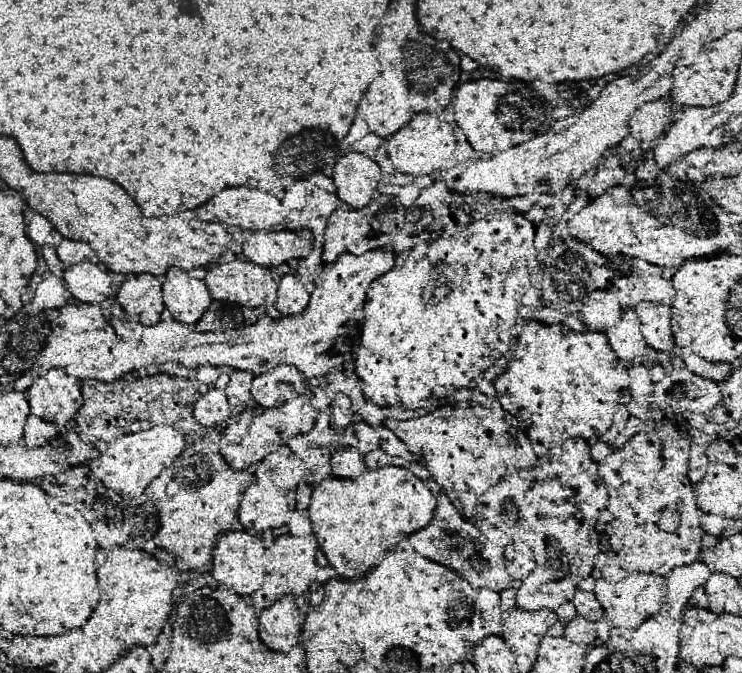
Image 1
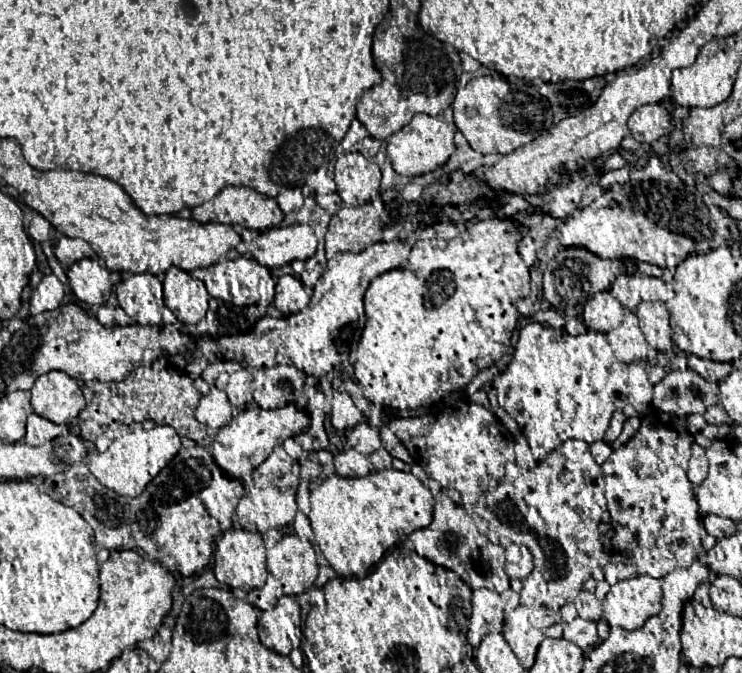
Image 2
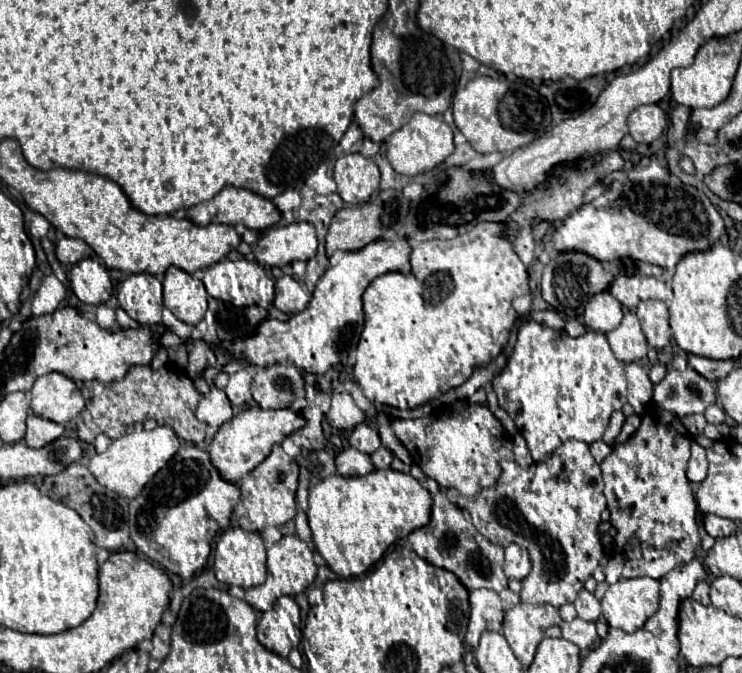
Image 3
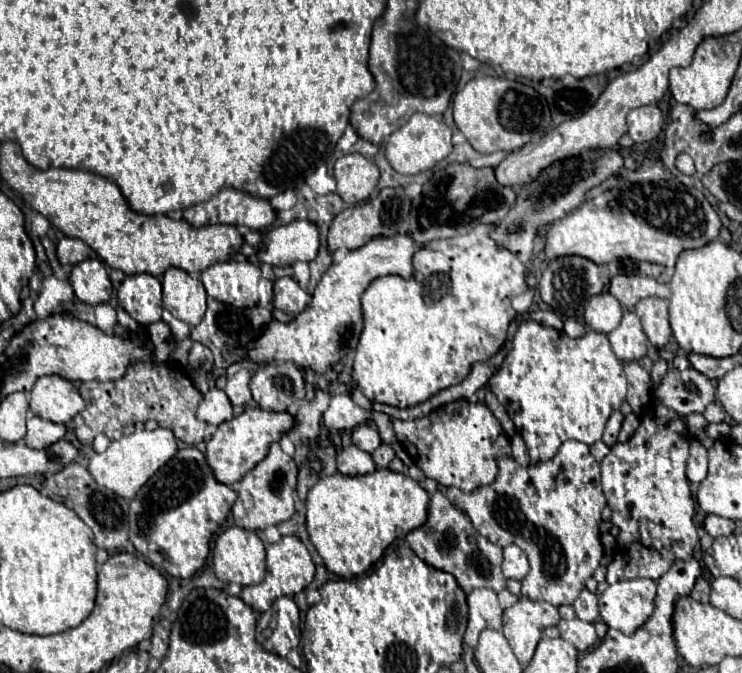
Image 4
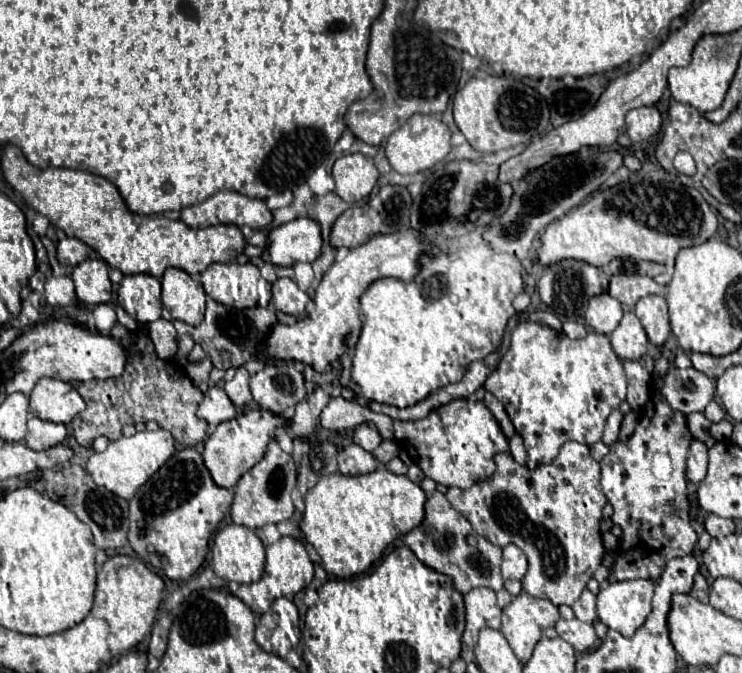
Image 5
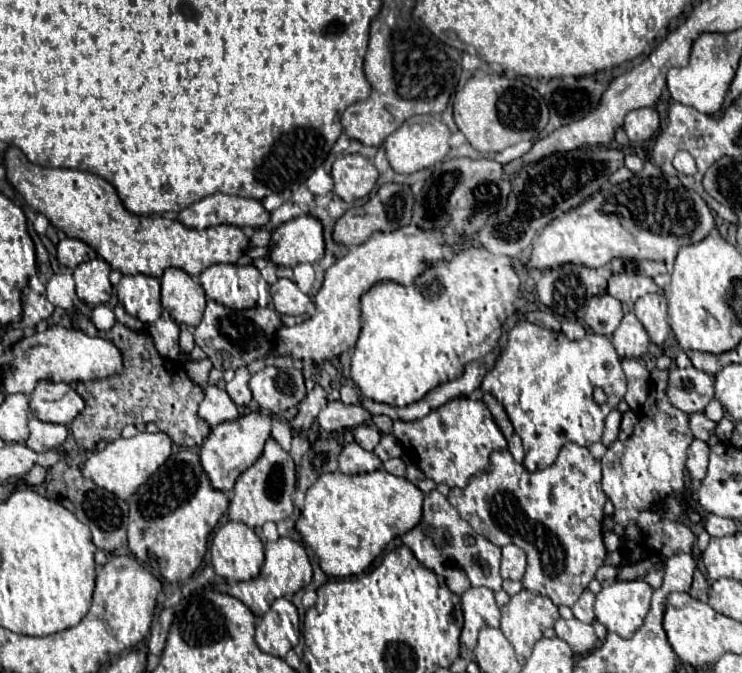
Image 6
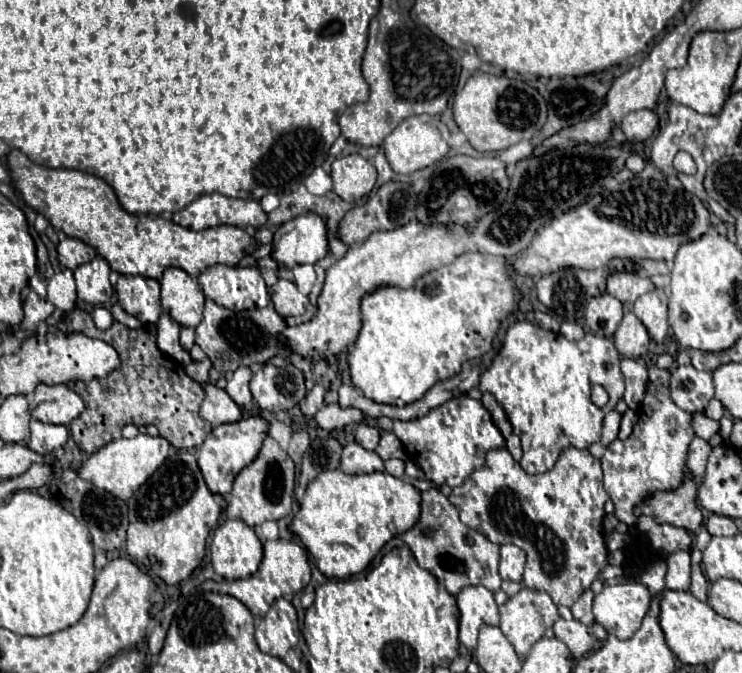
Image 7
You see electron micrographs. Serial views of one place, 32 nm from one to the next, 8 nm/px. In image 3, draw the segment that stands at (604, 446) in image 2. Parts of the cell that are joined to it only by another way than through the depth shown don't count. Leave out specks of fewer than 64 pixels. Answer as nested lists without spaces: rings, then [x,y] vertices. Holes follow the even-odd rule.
[[[598,440],[596,444],[590,444],[590,454],[594,456],[596,462],[602,462],[610,452],[612,452],[612,446],[608,446],[608,444],[602,442],[602,440]]]

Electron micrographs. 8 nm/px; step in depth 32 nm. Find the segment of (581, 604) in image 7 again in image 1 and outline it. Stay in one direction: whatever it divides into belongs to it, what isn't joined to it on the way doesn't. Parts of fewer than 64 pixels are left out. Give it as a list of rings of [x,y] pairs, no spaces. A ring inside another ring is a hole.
[[[576,592],[576,596],[572,600],[582,618],[592,620],[592,622],[598,622],[602,618],[602,608],[592,592]]]

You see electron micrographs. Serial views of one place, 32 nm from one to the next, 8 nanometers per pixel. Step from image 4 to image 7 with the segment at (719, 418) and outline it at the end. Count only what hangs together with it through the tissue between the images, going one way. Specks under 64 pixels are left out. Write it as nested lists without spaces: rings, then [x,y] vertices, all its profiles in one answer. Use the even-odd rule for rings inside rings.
[[[712,398],[710,404],[708,404],[708,408],[704,410],[704,414],[706,414],[708,418],[712,418],[712,420],[720,420],[720,418],[724,416],[724,406],[720,404],[720,400]]]

